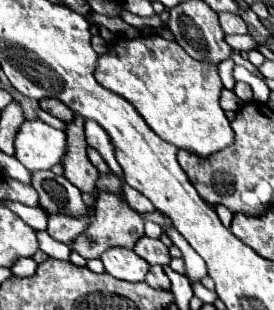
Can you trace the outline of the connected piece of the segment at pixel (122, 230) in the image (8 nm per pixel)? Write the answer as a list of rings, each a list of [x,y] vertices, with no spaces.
[[[102,190],[94,204],[92,224],[88,226],[88,230],[84,230],[84,234],[80,234],[74,240],[72,250],[82,254],[84,258],[100,258],[100,254],[112,246],[132,248],[142,236],[144,236],[144,218],[126,202],[126,198],[122,194]]]

